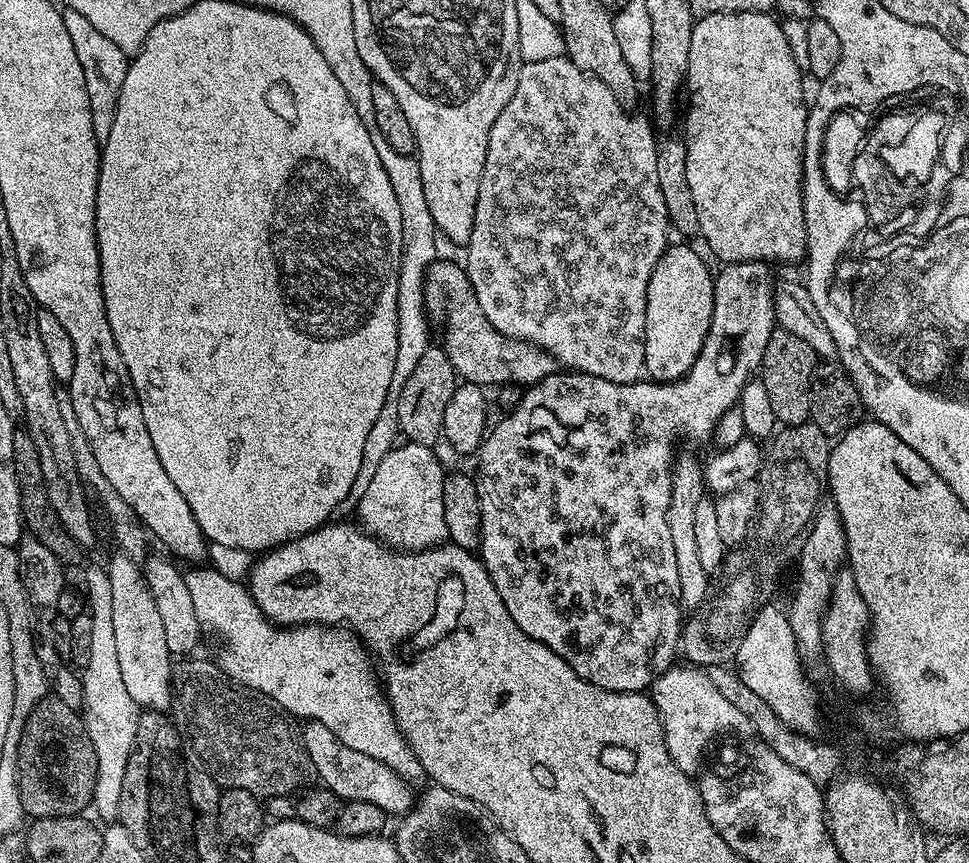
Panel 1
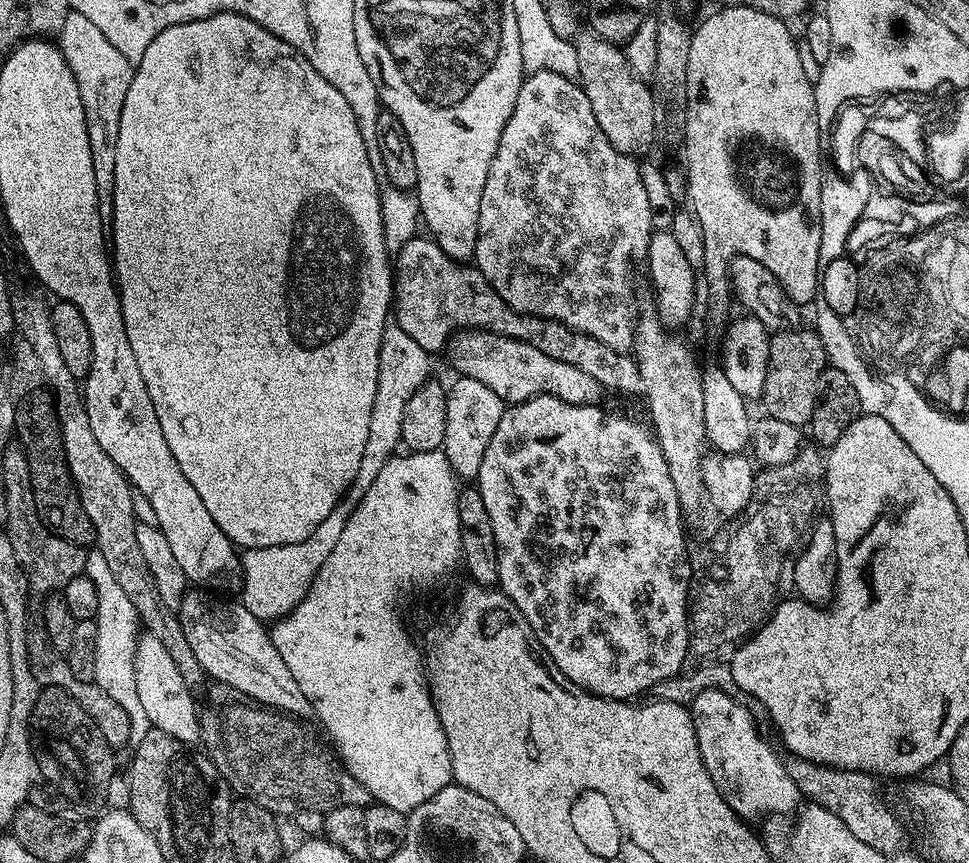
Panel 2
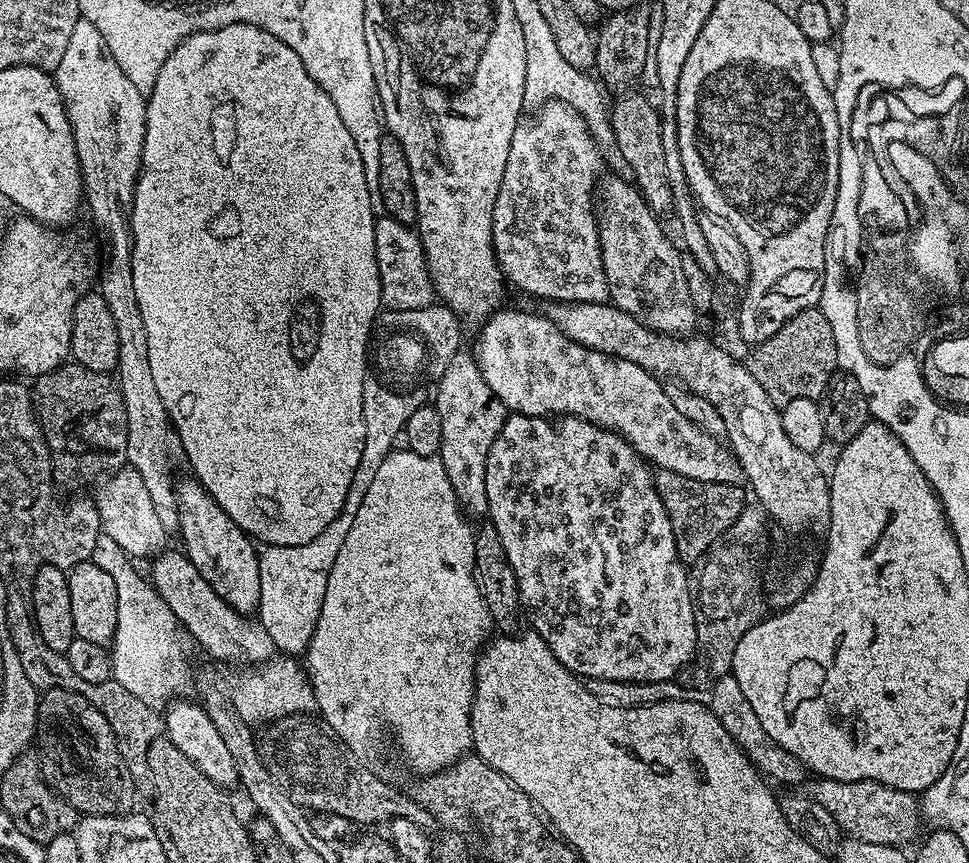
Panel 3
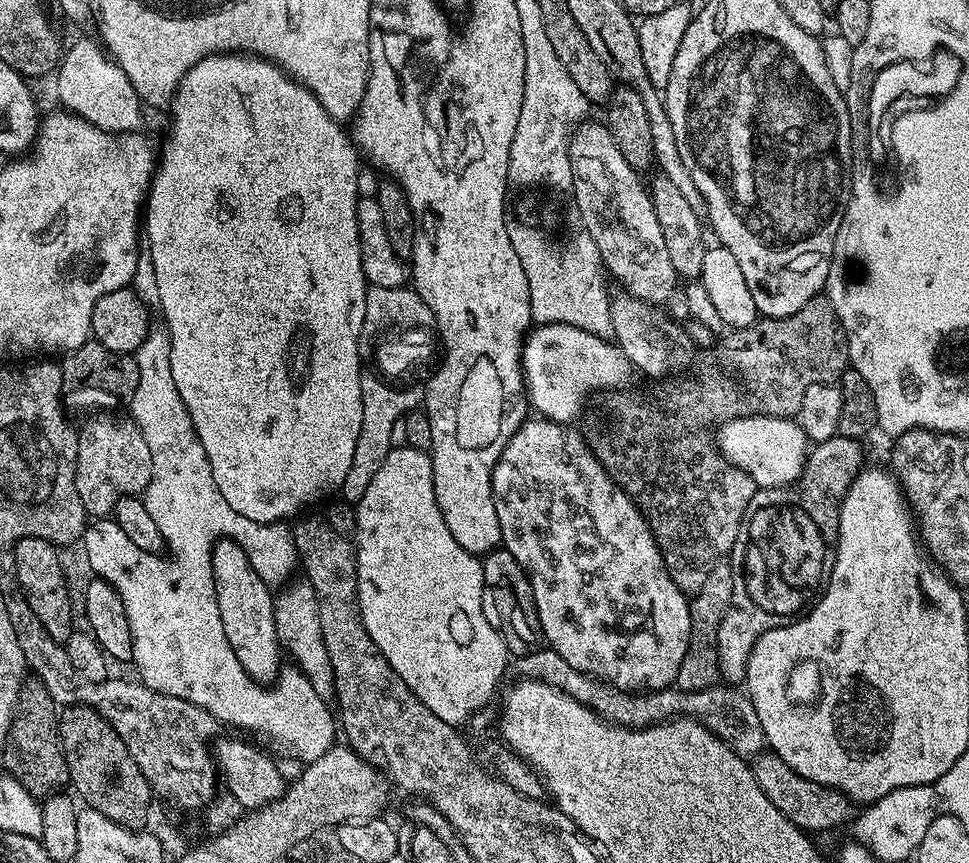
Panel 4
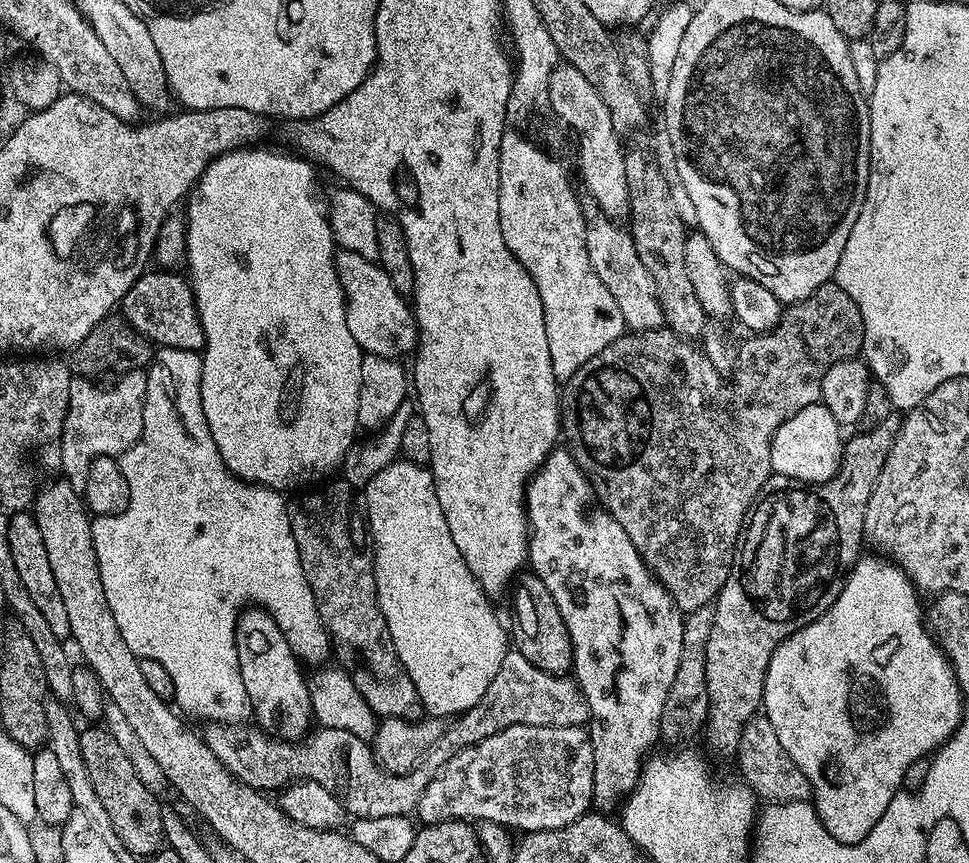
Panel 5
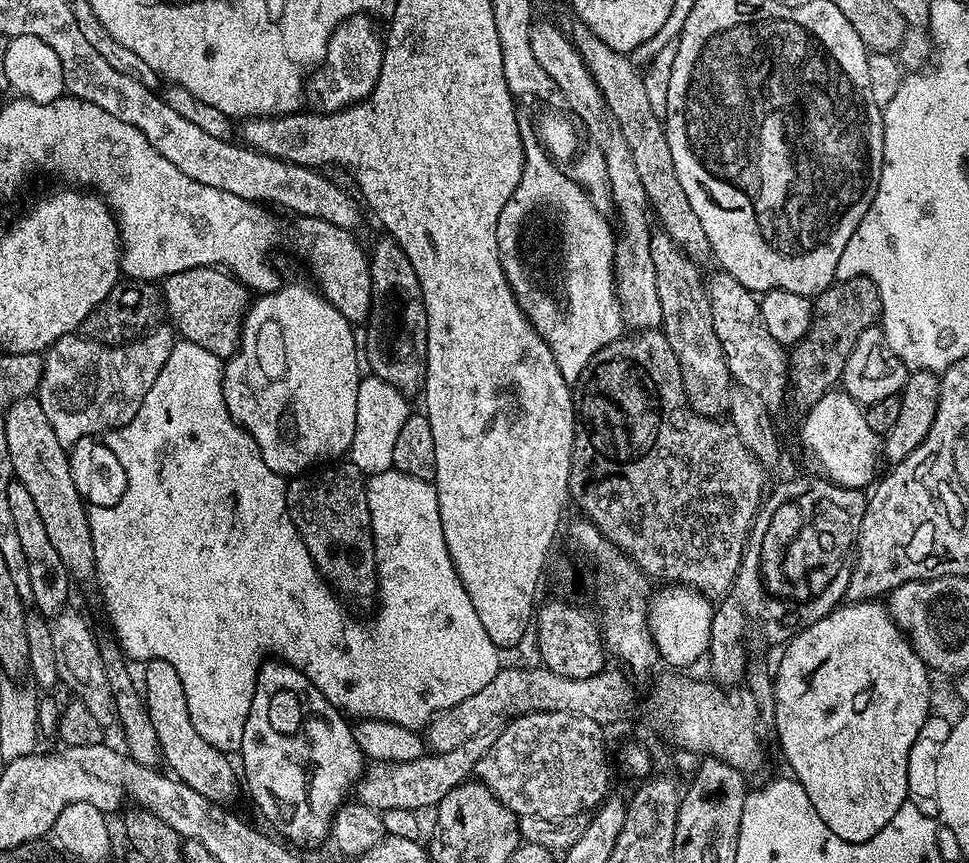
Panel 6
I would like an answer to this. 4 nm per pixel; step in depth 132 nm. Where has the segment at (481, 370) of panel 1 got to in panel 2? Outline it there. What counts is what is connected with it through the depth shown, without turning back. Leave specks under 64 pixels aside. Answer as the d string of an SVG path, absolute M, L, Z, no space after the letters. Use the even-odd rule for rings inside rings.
M417 234L400 252L394 256L394 323L422 350L429 354L443 353L449 347L450 341L457 334L465 330L483 330L485 332L498 332L502 336L513 336L516 340L524 340L527 344L534 345L550 358L558 358L570 366L578 366L578 370L586 370L600 383L601 389L612 392L637 392L641 391L640 371L635 359L631 355L610 350L602 342L590 338L584 332L575 332L572 328L559 324L557 320L541 320L539 316L524 316L509 306L503 298L494 291L490 282L480 273L480 269L469 266L459 260L451 260L435 240L424 234Z

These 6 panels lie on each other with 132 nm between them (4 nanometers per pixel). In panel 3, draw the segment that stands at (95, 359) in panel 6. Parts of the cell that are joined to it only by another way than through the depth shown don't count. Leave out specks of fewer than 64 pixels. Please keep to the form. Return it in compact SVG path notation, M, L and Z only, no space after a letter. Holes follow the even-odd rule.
M124 466L111 473L107 479L108 481L97 490L96 496L94 495L103 535L114 538L114 542L118 542L120 549L130 558L152 558L165 551L164 520L158 518L158 510L154 510L154 501L150 498L150 490L146 490L146 482L139 472L131 466Z

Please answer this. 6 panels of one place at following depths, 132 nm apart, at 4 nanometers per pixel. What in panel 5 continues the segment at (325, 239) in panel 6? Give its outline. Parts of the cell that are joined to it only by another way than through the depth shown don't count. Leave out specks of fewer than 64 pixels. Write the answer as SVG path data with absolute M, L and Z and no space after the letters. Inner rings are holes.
M343 250L336 253L336 269L338 278L342 282L344 300L348 304L346 308L346 326L350 326L350 334L354 334L354 342L358 342L360 351L365 354L379 354L382 358L404 358L404 355L415 353L420 339L420 325L416 323L416 313L413 305L406 301L405 293L399 292L390 282L390 274L380 267L375 260L362 258L362 254L354 254ZM380 331L381 340L375 340L372 332Z

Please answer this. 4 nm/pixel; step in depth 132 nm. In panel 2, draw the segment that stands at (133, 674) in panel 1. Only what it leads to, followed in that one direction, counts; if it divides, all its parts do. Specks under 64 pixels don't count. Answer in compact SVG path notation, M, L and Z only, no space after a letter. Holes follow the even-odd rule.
M147 634L141 635L136 642L134 654L134 686L136 697L144 711L143 719L151 727L170 734L170 738L178 738L178 742L189 746L200 744L200 721L198 704L192 701L194 692L183 682L178 666L170 658L170 650L162 646L158 638Z

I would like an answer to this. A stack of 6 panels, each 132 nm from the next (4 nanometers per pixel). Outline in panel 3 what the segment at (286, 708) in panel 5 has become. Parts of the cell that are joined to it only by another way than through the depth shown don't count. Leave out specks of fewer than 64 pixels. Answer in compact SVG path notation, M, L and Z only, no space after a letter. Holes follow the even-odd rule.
M187 478L175 485L176 513L180 527L178 535L184 539L182 551L185 556L198 566L202 578L210 582L214 594L222 598L236 612L252 614L260 606L260 583L258 582L258 566L260 552L251 536L240 529L214 502L214 498L195 478Z

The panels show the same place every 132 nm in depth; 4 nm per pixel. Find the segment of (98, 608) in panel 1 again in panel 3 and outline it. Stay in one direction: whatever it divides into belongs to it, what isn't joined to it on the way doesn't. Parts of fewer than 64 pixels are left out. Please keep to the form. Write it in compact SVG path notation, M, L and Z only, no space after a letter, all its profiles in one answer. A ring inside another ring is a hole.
M101 534L98 546L94 546L91 561L106 570L114 578L117 587L118 624L110 645L112 679L126 686L134 698L142 698L142 702L151 705L155 705L156 700L167 701L177 694L187 693L184 691L190 688L188 656L180 641L180 623L176 621L170 606L166 606L164 599L145 577L143 580L132 569L133 561L120 549L118 542L114 542L114 538Z

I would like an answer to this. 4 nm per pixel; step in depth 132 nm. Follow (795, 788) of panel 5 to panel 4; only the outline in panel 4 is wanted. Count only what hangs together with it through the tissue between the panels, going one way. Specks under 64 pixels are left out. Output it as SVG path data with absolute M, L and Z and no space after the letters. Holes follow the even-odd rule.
M761 753L753 761L751 769L766 798L769 798L786 818L807 832L830 830L844 823L850 814L852 804L848 797L832 787L823 787L820 783L802 778L797 771L791 770L790 766L782 762L782 758L778 758L776 753Z

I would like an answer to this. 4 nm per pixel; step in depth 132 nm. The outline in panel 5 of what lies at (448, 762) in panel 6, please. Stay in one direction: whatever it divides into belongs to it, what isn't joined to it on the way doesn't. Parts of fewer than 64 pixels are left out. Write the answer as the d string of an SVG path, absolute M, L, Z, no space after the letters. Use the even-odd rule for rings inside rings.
M510 650L506 654L506 658L502 658L502 666L498 666L498 674L494 674L494 682L490 682L486 694L482 694L482 698L478 698L474 707L460 713L445 727L440 741L428 752L425 752L420 763L409 770L405 776L396 776L392 772L387 772L385 768L381 768L373 745L345 730L334 730L320 726L301 739L279 740L277 736L268 735L263 728L252 722L241 722L239 724L212 722L205 727L208 729L203 729L202 735L204 741L210 746L210 750L214 750L218 762L222 762L222 766L226 766L226 770L230 770L230 774L241 780L246 786L261 790L269 790L268 788L280 790L298 780L313 780L318 782L318 786L326 786L326 790L330 790L340 799L340 804L349 817L377 816L383 818L387 815L407 816L415 813L426 786L438 774L442 766L450 761L450 758L453 758L459 751L466 750L467 747L472 747L476 743L490 738L491 735L506 730L507 727L512 727L515 724L521 724L522 726L578 727L587 725L589 720L588 703L582 694L580 685L571 675L555 676L550 674L546 670L531 664L521 652Z

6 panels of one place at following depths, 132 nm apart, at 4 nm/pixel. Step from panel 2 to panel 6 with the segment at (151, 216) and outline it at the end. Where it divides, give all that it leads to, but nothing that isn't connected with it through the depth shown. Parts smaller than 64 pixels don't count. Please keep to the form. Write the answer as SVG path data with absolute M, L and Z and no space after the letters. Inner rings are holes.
M285 283L274 292L257 295L251 301L248 313L244 315L244 329L240 331L240 347L236 349L233 356L227 357L226 363L223 365L224 400L228 404L228 413L245 432L252 435L252 440L258 446L266 466L270 466L271 472L275 472L280 478L299 476L317 466L339 461L343 457L340 455L343 452L345 455L351 449L354 442L356 411L358 410L358 386L362 379L362 371L360 372L362 360L361 357L360 360L356 357L356 336L352 333L353 325L326 297L321 296L311 283L308 283L309 285L287 284Z

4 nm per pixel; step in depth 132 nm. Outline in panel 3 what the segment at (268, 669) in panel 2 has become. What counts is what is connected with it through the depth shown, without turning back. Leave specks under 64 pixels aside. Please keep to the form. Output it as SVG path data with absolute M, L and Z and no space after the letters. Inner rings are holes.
M165 550L159 553L151 564L152 587L164 599L166 606L170 606L181 629L187 635L189 632L214 659L258 666L275 657L276 649L270 642L270 634L266 634L259 619L249 618L243 612L236 612L222 598L218 598L210 582L202 578L198 566L194 566L194 562L190 562L190 558L185 556L183 551Z

